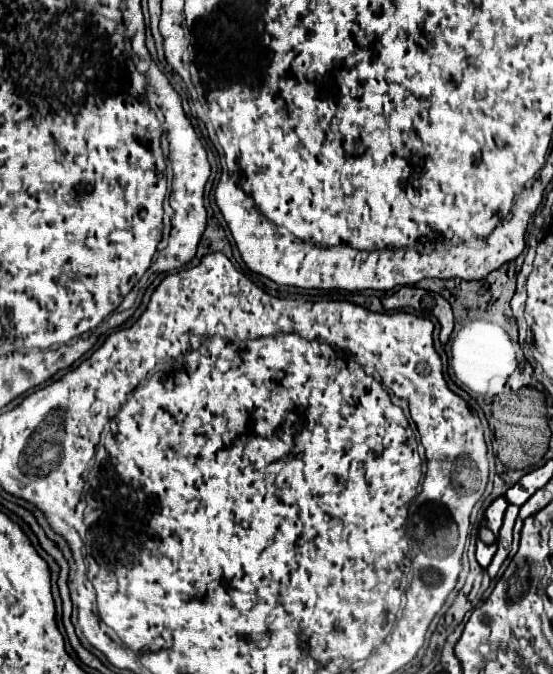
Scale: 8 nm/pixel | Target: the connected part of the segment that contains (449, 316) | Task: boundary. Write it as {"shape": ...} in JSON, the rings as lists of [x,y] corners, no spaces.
{"shape":[[[435,297],[435,303],[431,307],[431,313],[439,319],[439,325],[441,325],[441,331],[439,331],[439,341],[445,345],[451,331],[453,331],[453,313],[451,313],[451,307],[449,303],[443,299],[443,297]]]}

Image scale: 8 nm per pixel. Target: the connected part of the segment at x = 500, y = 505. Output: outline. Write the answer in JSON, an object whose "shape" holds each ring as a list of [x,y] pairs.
{"shape":[[[497,497],[489,507],[487,507],[487,511],[485,511],[485,517],[483,517],[483,523],[485,523],[485,527],[489,527],[495,535],[499,533],[499,529],[501,529],[501,523],[503,523],[503,513],[505,513],[505,509],[507,509],[507,499],[505,497]]]}

